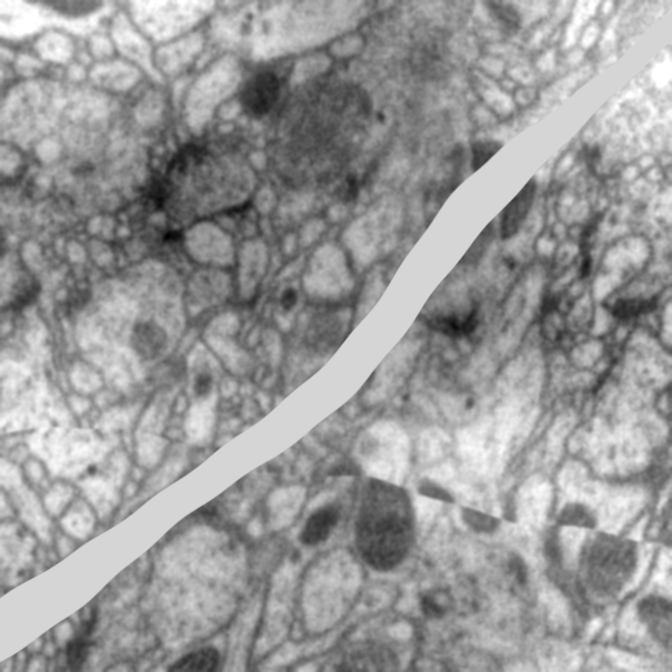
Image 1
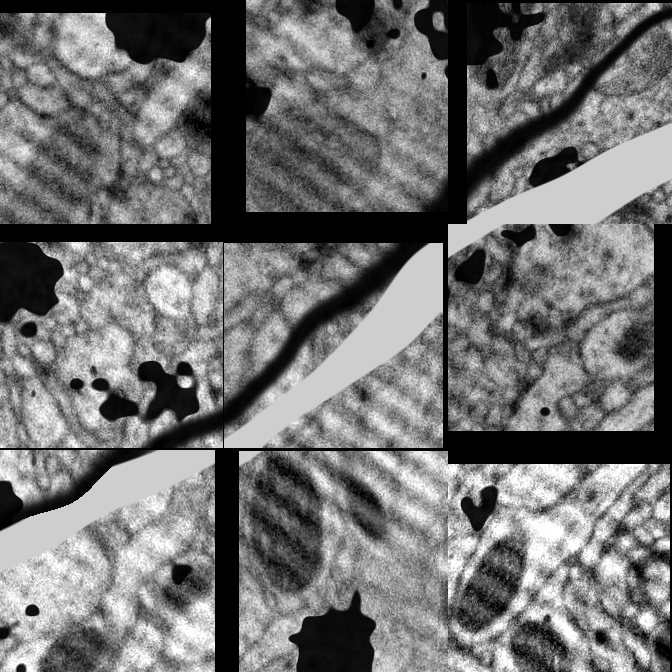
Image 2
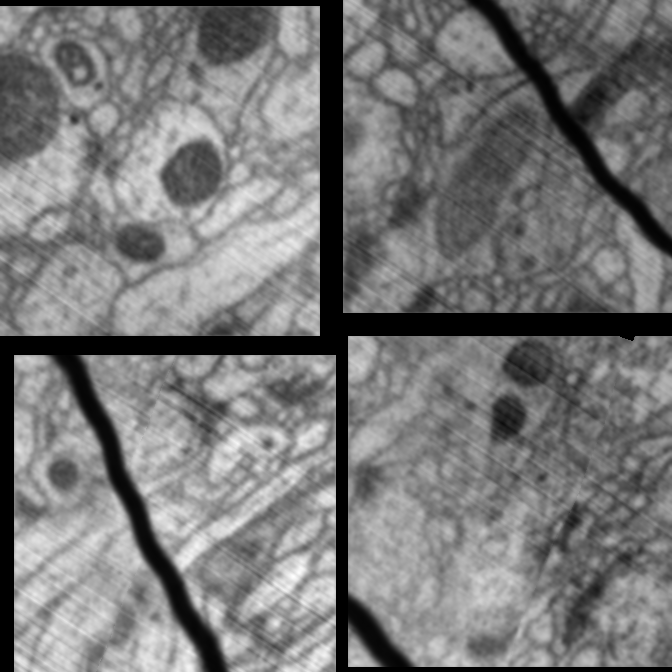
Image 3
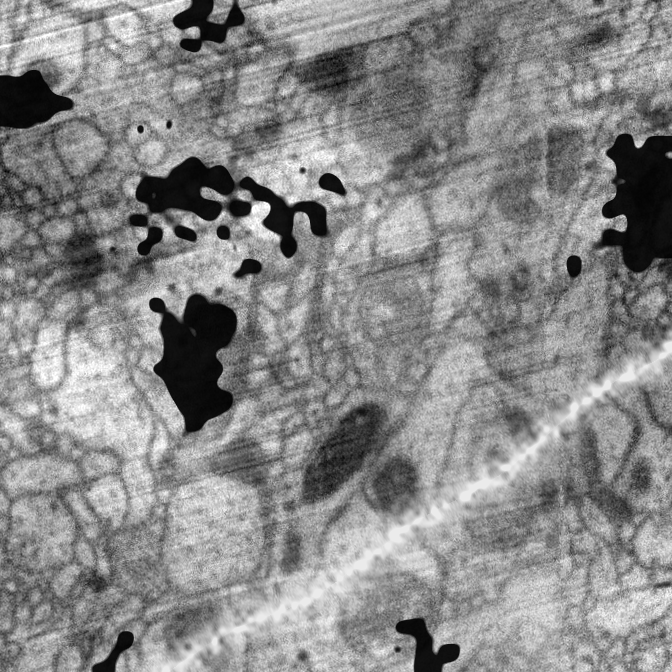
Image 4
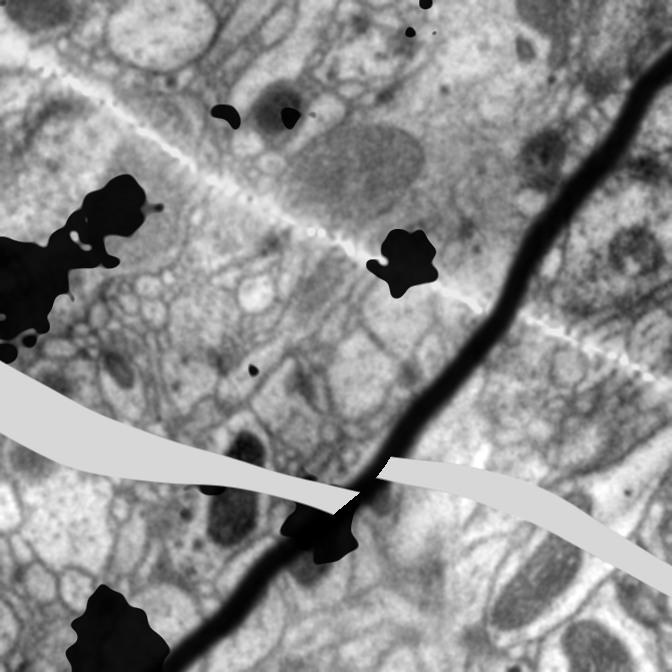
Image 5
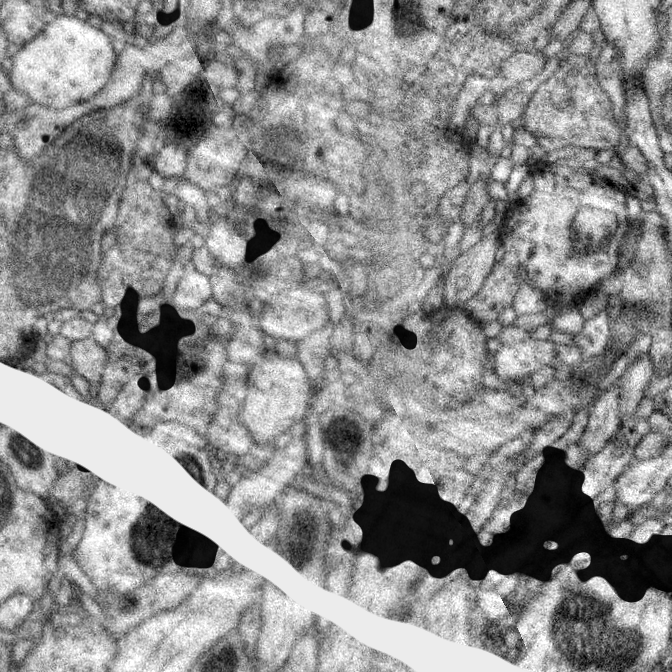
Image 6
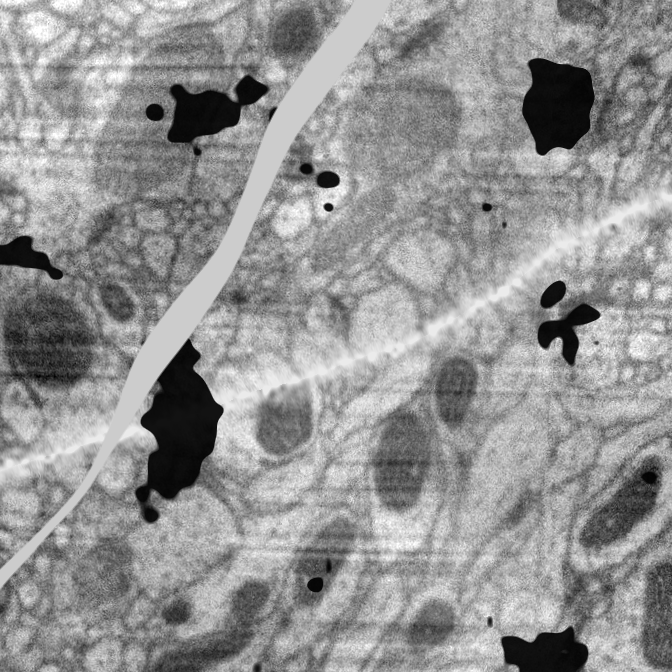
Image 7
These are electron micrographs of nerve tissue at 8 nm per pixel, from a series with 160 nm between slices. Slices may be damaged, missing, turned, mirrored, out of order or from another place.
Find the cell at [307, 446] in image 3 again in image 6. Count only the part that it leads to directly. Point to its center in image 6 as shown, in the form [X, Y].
[596, 339]

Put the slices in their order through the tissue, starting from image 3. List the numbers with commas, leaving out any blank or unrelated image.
3, 6, 7, 5, 2, 1, 4

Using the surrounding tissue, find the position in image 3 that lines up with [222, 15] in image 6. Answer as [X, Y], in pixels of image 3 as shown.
[646, 50]

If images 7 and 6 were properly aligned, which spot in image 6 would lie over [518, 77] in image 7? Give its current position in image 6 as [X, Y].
[363, 98]

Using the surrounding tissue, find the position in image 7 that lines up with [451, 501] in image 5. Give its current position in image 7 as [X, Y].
[539, 436]

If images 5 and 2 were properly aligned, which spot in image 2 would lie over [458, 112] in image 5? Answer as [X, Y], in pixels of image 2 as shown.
[417, 111]

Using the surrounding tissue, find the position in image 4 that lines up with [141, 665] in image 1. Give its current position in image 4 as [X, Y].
[148, 613]

